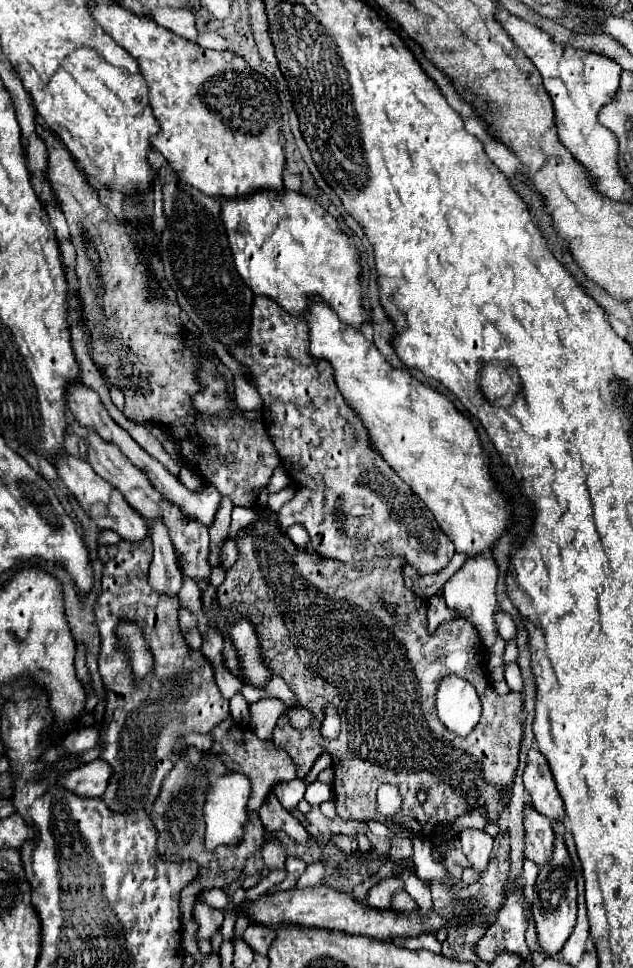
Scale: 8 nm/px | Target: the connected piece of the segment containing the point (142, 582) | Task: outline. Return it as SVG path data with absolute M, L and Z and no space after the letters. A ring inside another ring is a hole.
M145 540L143 544L133 542L117 542L107 546L109 560L103 568L101 578L101 594L95 602L95 620L97 628L101 632L101 654L99 654L99 672L107 690L107 710L105 710L105 730L101 732L101 758L113 766L113 778L109 782L105 796L107 806L113 812L131 812L137 808L151 808L155 798L159 796L161 782L173 768L173 754L175 754L175 742L183 738L189 732L209 732L213 726L217 726L221 720L229 718L229 702L221 696L217 684L215 684L215 672L213 664L203 656L201 650L195 650L187 646L185 638L179 632L177 624L177 610L179 610L179 598L169 594L157 594L147 582L149 574L149 562L153 558L153 544L151 540ZM131 622L137 624L143 632L143 638L153 654L153 670L143 680L135 680L127 652L121 650L121 642L117 638L117 624Z

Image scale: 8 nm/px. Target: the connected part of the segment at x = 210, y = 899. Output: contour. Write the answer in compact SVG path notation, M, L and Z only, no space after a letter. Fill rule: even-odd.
M209 888L205 894L203 894L203 898L205 898L205 902L209 904L209 906L215 906L215 908L219 908L219 910L227 910L227 906L229 906L229 896L227 896L227 892L225 890L221 890L221 888Z

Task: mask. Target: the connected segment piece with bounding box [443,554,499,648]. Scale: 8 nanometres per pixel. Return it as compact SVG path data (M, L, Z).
M481 554L477 558L467 558L465 564L447 580L443 586L443 598L449 608L459 610L471 624L477 626L477 632L487 648L493 646L497 638L497 628L493 622L493 614L499 608L495 598L495 584L497 584L497 566L491 558L491 554Z

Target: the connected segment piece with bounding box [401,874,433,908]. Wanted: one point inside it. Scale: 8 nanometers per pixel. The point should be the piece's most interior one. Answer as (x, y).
(417, 889)

